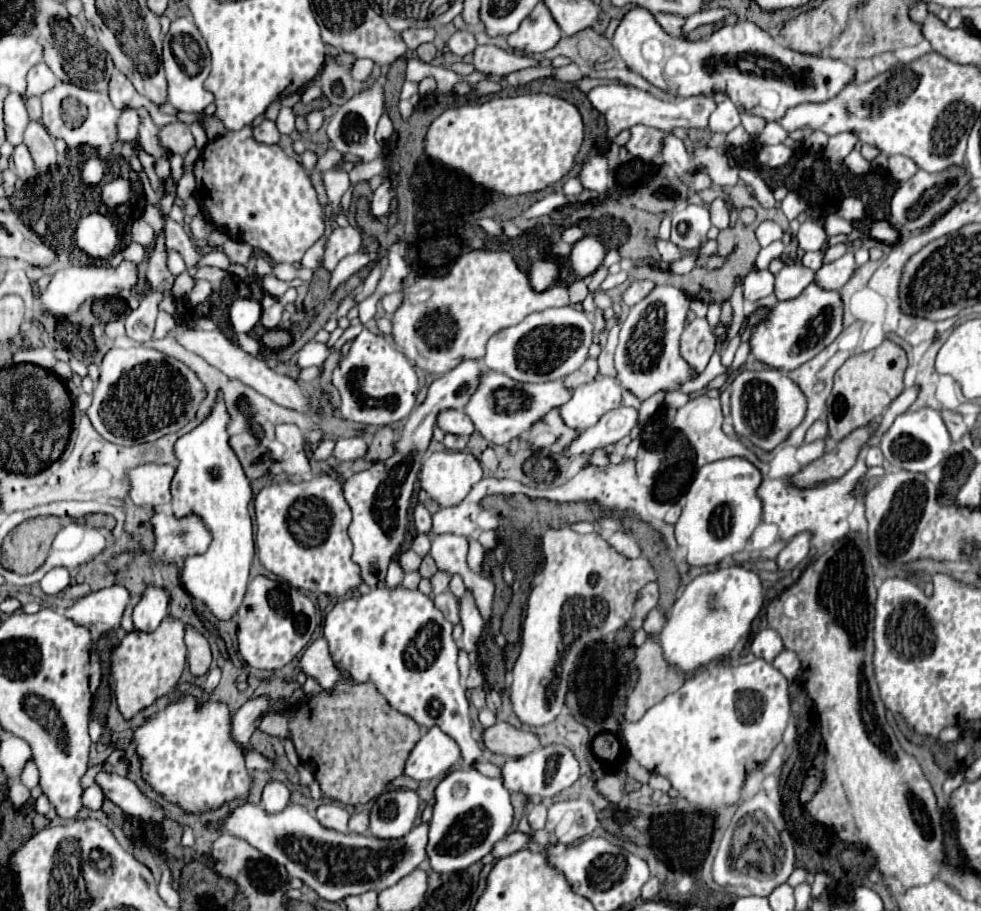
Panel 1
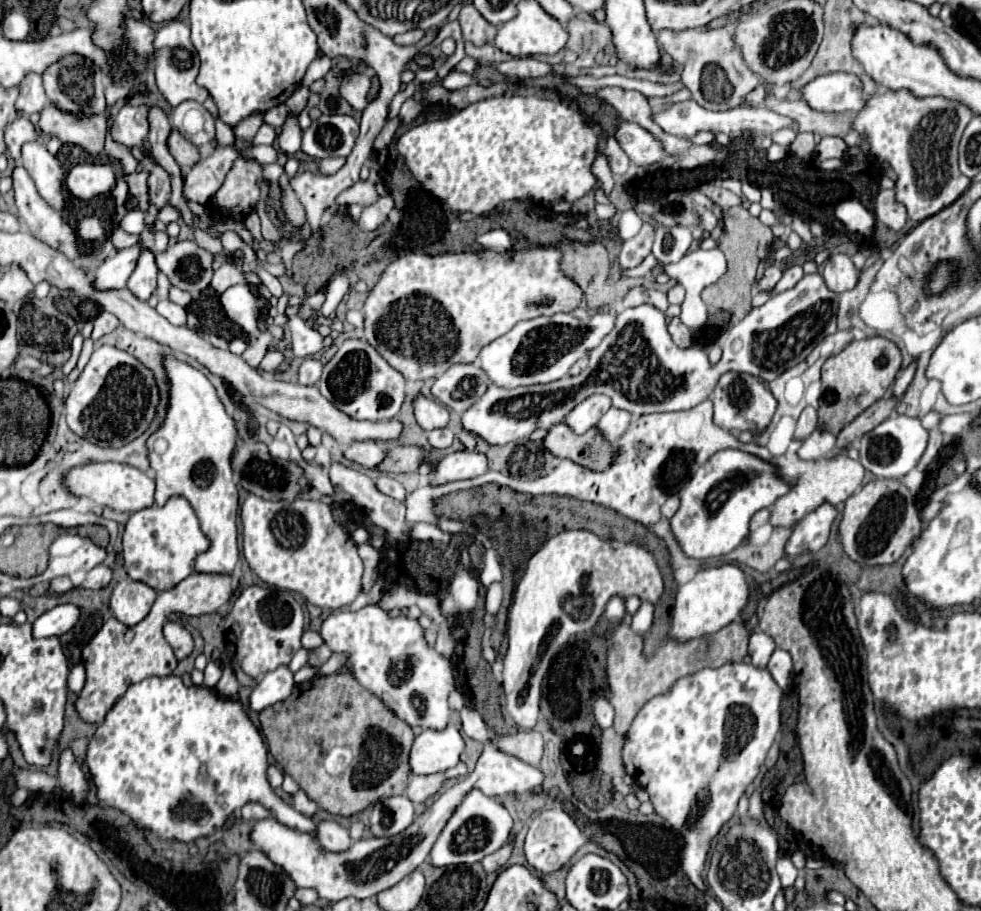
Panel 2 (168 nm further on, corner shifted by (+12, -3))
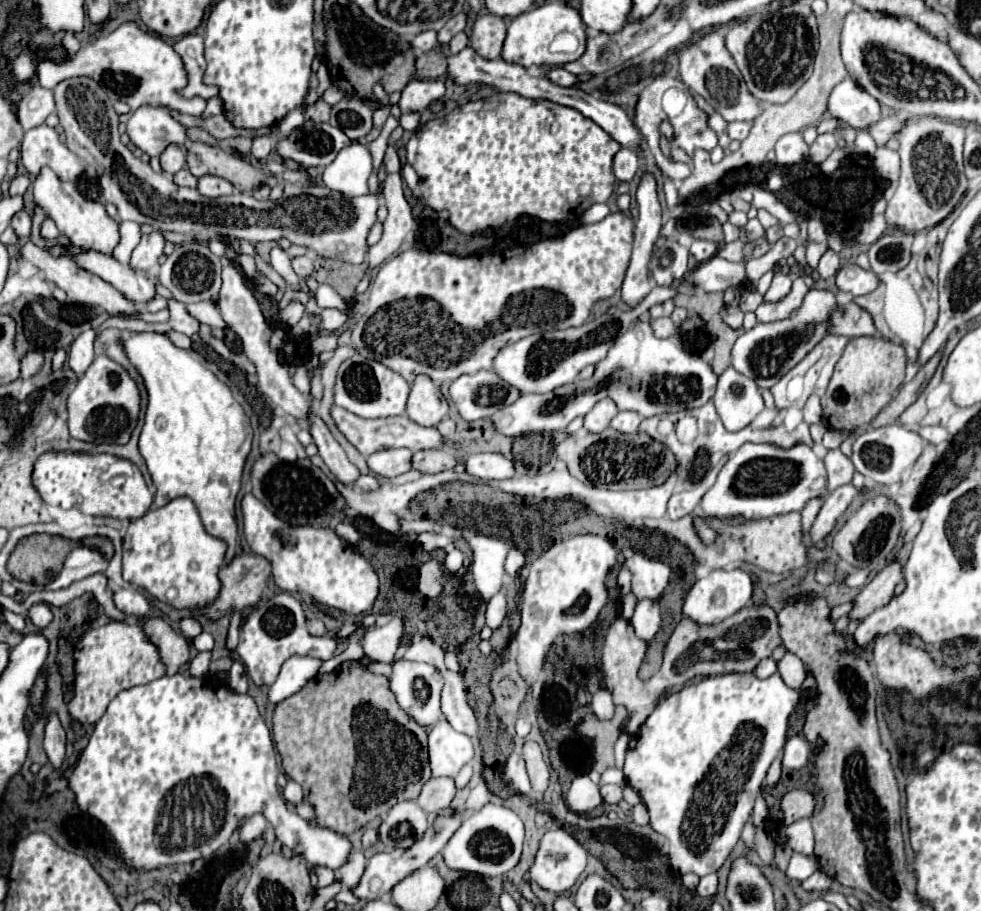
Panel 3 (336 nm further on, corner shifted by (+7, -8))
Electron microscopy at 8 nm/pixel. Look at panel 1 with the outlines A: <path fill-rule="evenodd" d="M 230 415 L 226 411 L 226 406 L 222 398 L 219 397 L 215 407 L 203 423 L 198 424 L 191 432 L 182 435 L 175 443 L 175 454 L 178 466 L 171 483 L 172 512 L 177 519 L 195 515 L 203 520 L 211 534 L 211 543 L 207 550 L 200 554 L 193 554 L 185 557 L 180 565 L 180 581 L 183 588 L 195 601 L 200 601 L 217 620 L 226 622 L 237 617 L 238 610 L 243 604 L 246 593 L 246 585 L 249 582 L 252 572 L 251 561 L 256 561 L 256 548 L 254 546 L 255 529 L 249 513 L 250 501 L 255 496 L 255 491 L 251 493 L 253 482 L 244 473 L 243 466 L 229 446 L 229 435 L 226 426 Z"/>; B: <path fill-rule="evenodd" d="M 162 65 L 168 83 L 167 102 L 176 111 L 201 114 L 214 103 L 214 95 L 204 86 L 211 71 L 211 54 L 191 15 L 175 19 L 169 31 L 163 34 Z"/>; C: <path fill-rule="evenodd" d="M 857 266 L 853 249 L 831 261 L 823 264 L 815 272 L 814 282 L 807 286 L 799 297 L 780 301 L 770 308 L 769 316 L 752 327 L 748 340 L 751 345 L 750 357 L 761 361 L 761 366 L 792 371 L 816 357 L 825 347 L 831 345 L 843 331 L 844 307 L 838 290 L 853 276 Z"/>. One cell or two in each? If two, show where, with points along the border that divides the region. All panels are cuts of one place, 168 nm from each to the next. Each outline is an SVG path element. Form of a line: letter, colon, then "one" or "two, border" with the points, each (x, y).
A: one
B: one
C: two, border (813, 282), (825, 290), (837, 291)

